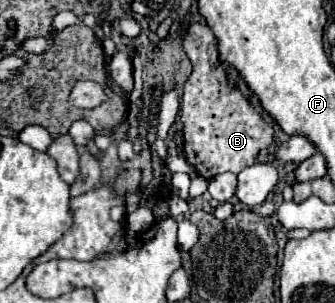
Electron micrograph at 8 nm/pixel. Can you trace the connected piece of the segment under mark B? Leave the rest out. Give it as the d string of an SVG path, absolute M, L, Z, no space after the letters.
M192 24L188 28L184 36L184 52L192 62L192 74L184 84L180 106L180 118L184 124L184 156L204 178L228 170L238 174L256 162L258 152L272 142L274 130L250 106L240 90L228 84L226 72L220 66L216 38L206 24Z

